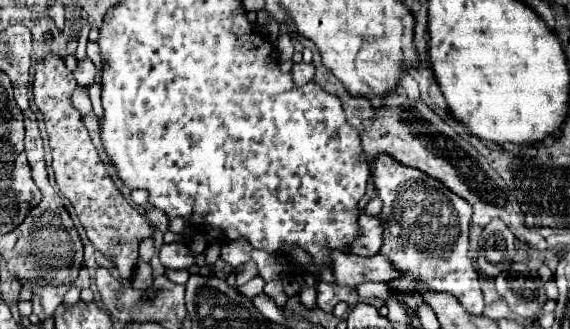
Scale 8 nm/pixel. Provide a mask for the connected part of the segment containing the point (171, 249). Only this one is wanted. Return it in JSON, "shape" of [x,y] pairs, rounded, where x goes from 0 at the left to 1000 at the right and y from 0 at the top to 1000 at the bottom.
{"shape":[[[298,739],[284,751],[281,793],[291,818],[333,818],[344,799],[344,769],[326,739]]]}

